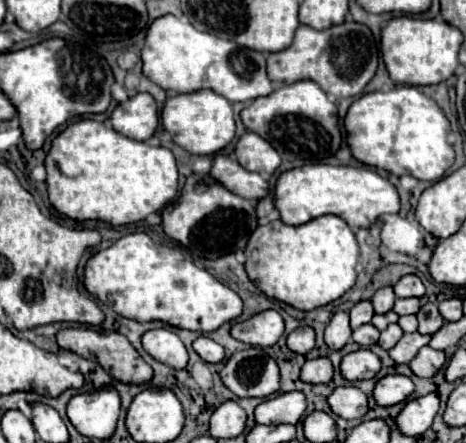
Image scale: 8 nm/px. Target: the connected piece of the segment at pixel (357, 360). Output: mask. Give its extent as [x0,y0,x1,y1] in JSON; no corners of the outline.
[342,349,382,381]

